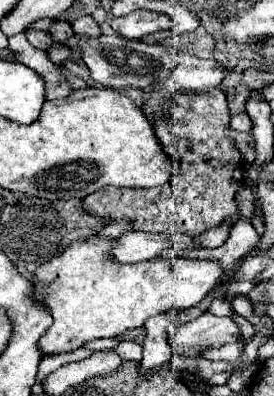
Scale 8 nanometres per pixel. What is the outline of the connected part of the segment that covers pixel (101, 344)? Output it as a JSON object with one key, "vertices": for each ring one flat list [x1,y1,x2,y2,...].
{"vertices":[[107,338,107,340,93,340,93,342,85,344,85,348,89,348,89,350,95,352,95,350,111,350,117,344,119,344,117,338]]}

